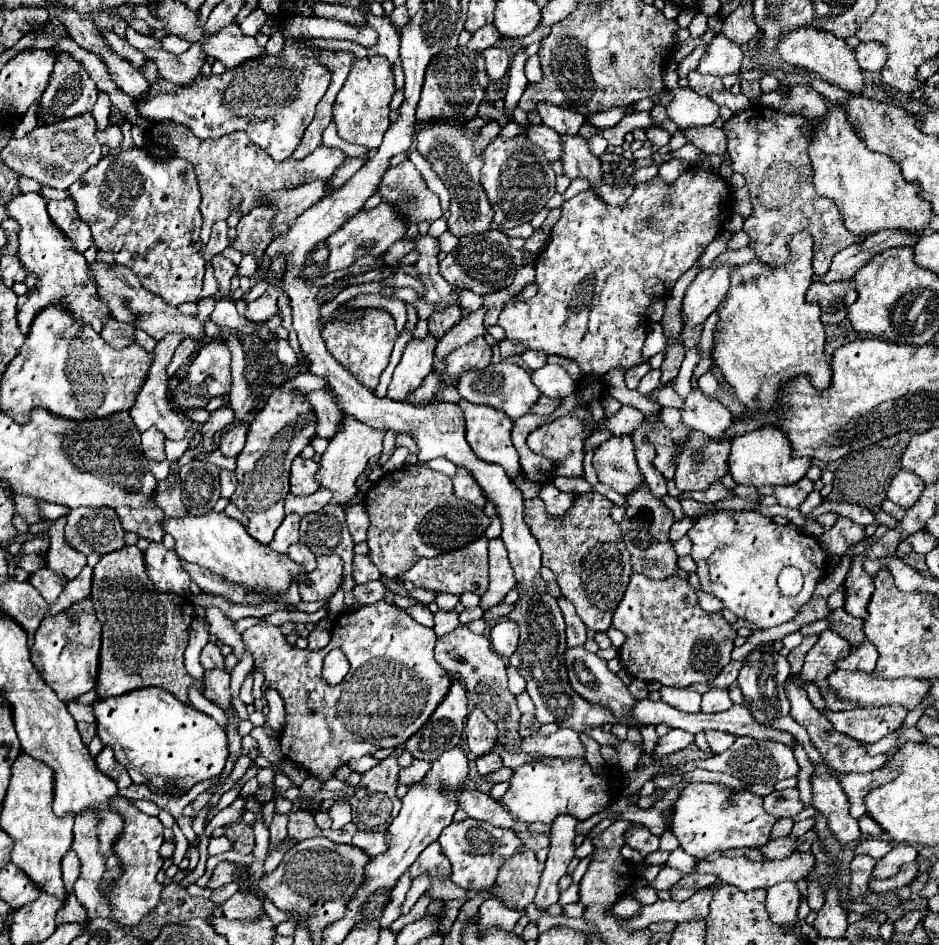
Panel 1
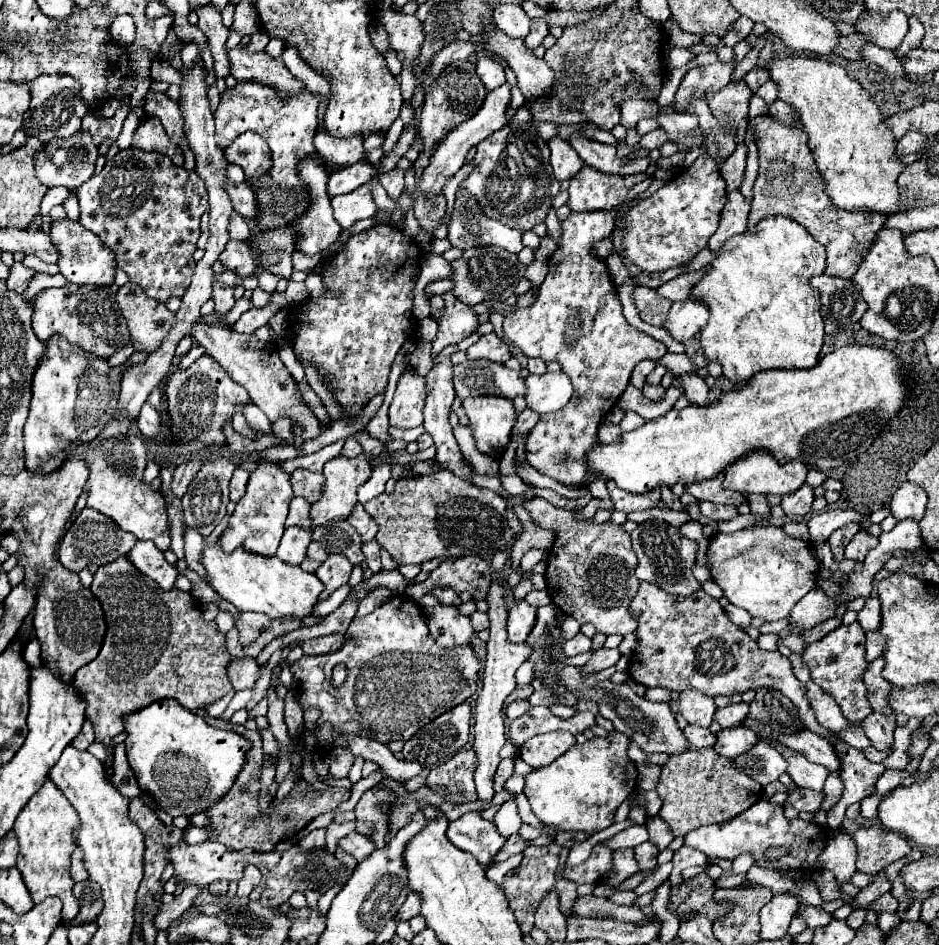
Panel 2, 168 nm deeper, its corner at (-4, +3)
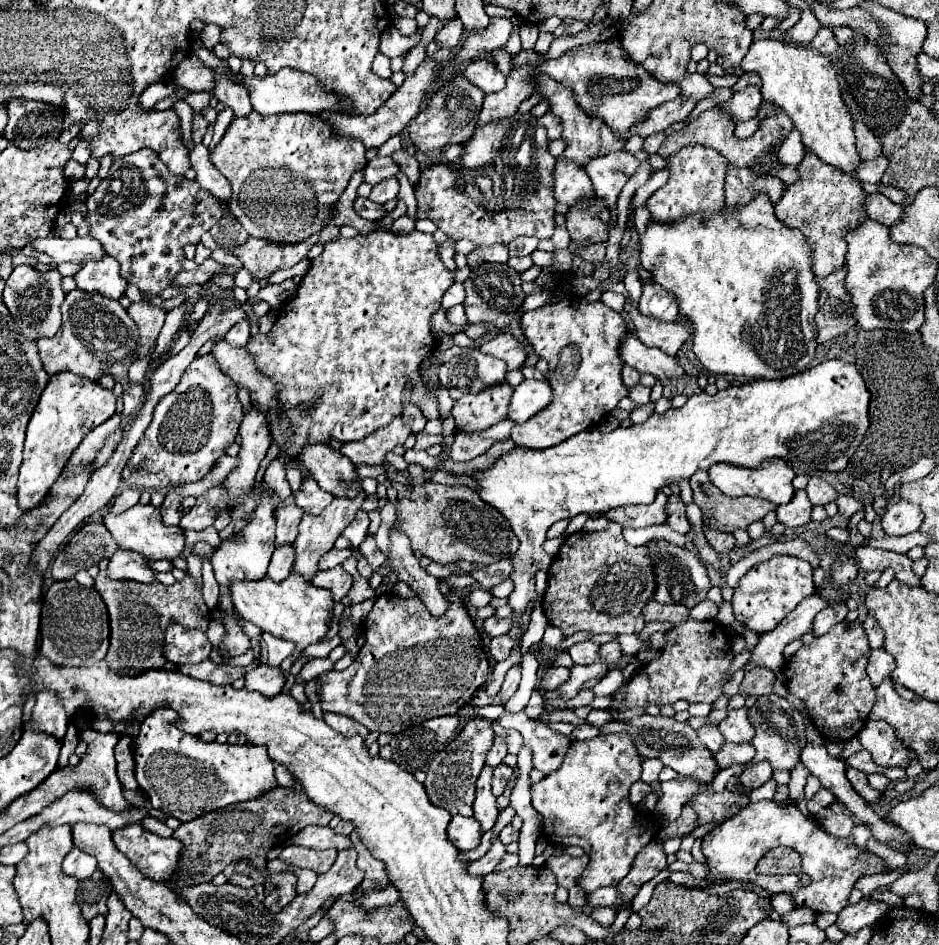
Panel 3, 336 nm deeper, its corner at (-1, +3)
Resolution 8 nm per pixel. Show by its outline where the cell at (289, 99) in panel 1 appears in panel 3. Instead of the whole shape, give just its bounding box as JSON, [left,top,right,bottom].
[210,112,364,244]

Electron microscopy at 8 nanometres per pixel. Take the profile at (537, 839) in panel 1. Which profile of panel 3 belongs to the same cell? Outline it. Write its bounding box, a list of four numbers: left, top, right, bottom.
[468,840,506,876]

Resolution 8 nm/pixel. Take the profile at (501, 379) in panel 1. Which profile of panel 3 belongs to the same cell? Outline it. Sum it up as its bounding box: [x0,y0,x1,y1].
[438,348,506,400]

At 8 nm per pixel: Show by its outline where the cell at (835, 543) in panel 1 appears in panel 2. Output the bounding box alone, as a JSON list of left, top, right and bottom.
[845,528,877,562]

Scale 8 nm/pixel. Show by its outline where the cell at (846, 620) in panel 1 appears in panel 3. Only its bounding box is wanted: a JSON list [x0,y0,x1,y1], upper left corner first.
[868,650,894,686]

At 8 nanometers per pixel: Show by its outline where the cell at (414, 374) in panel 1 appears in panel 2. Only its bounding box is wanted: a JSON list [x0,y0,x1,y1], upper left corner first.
[389,368,427,428]

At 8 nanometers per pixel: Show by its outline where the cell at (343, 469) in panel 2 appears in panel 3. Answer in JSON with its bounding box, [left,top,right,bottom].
[292,492,366,580]

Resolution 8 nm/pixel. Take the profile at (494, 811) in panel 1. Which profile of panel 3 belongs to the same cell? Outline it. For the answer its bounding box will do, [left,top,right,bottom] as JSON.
[324,712,368,738]

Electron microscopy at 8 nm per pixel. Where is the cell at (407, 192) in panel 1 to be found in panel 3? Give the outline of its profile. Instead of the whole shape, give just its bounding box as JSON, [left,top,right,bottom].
[370,178,398,204]

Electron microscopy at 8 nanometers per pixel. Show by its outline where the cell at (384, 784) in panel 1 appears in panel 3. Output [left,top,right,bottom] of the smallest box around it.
[350,832,390,892]

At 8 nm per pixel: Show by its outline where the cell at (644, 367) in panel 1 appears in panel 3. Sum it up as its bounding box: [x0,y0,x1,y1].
[622,366,640,388]

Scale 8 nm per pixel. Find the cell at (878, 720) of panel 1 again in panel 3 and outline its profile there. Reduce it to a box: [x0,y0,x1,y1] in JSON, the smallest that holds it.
[858,720,914,768]

